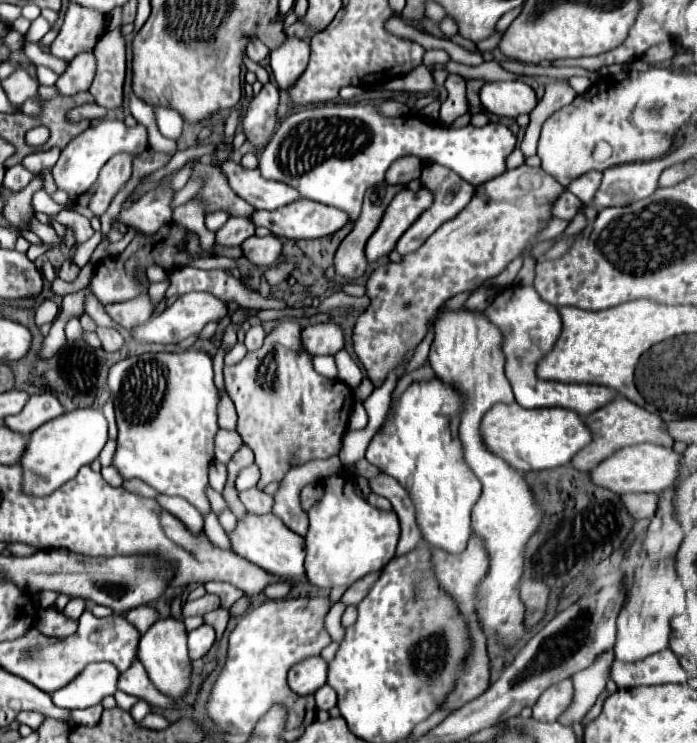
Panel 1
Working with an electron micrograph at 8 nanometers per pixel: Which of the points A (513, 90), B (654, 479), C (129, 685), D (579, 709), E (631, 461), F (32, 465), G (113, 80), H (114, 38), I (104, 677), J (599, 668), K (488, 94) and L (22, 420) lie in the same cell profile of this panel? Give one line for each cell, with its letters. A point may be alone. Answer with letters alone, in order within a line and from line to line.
A K
B E
C
D J
F
G H
I
L

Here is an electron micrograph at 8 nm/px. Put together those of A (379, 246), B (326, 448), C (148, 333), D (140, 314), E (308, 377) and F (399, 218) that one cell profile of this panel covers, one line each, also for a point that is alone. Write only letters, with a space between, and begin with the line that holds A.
A F
B E
C
D

